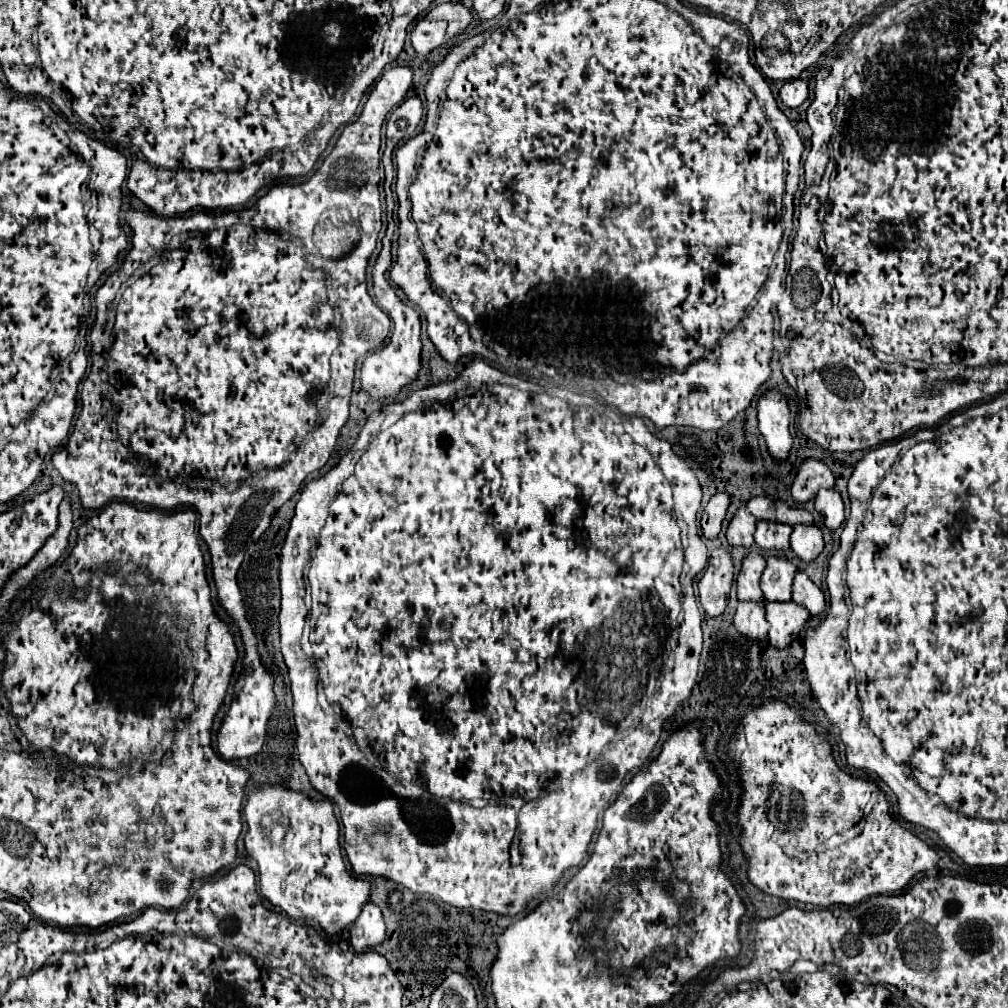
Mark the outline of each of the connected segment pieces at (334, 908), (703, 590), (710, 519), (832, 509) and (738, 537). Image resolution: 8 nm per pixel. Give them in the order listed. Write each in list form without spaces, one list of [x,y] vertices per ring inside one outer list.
[[[262,785],[248,795],[244,817],[248,833],[244,837],[246,851],[258,863],[258,883],[262,895],[272,907],[284,911],[296,921],[316,921],[320,929],[332,939],[342,935],[362,913],[362,907],[370,901],[372,883],[366,879],[356,879],[346,871],[344,857],[338,843],[338,821],[330,801],[314,801],[312,797],[282,787],[282,785]]]
[[[716,547],[710,553],[710,563],[702,571],[698,583],[700,603],[708,617],[720,617],[724,613],[732,581],[734,581],[734,563],[730,551],[724,547]]]
[[[718,493],[710,499],[710,503],[706,505],[704,513],[702,513],[702,531],[704,531],[704,537],[714,541],[722,529],[722,521],[726,517],[726,511],[728,511],[728,505],[730,505],[730,499],[724,495],[724,493]]]
[[[818,491],[816,495],[816,511],[824,517],[824,525],[830,531],[836,531],[844,521],[844,503],[840,493],[834,491]]]
[[[744,507],[738,509],[738,513],[734,515],[726,531],[728,545],[730,547],[752,547],[754,531],[756,531],[756,519]]]

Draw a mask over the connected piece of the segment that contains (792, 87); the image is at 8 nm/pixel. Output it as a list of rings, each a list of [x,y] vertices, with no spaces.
[[[794,79],[794,81],[786,81],[780,89],[780,99],[782,103],[786,103],[788,107],[798,107],[808,99],[808,85],[802,79]]]

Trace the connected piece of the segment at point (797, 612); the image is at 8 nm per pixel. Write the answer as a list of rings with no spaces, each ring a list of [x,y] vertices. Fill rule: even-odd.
[[[794,601],[768,603],[766,621],[770,623],[770,645],[776,649],[786,649],[800,637],[800,631],[810,621],[810,613],[798,607]]]

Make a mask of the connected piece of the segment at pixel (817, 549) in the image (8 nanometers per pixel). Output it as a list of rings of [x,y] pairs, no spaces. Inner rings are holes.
[[[796,525],[794,531],[792,531],[792,535],[790,535],[790,547],[792,547],[794,555],[798,559],[802,559],[804,563],[816,561],[816,557],[824,549],[822,529],[816,527],[816,525],[810,525],[810,527]]]

